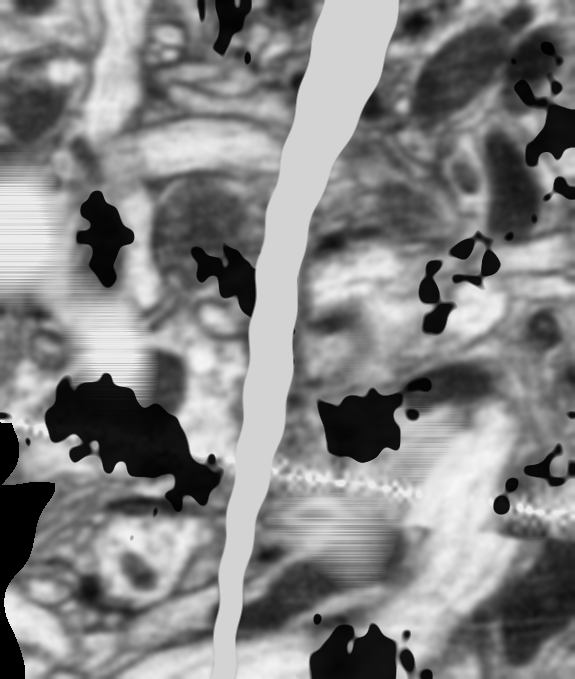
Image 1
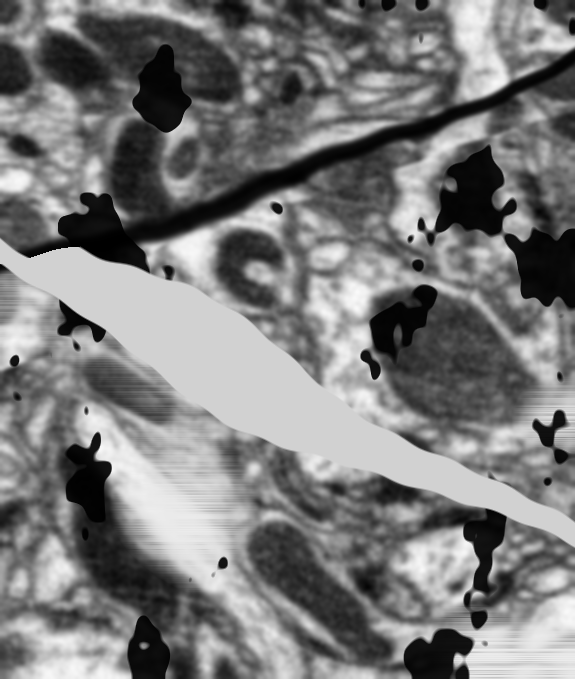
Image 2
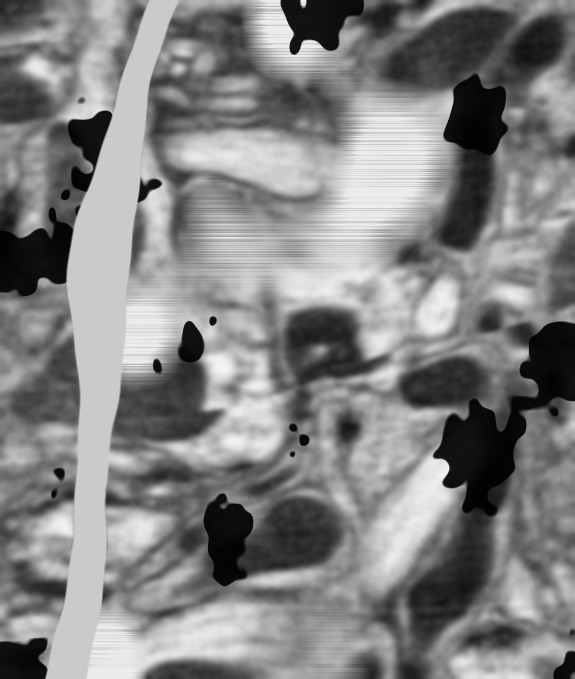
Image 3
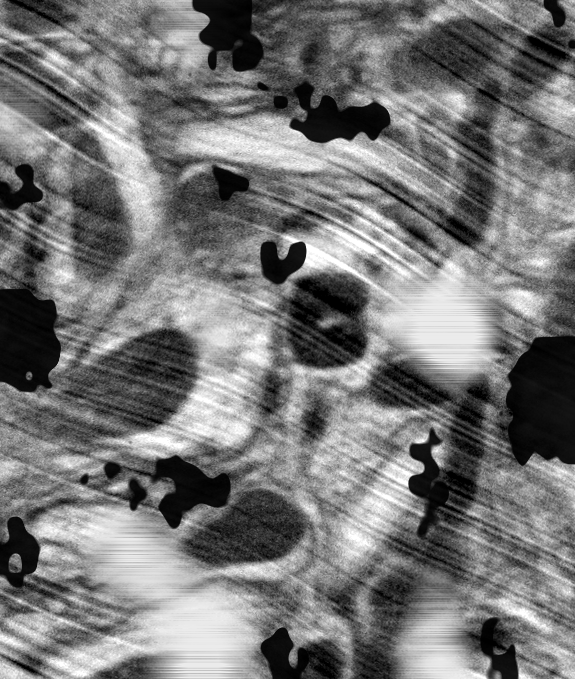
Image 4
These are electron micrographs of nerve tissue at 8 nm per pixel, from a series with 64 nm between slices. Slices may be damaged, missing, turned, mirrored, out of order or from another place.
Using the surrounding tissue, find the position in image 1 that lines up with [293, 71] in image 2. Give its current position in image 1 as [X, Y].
[298, 64]

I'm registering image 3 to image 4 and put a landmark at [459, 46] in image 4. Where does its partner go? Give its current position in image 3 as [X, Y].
[461, 37]

